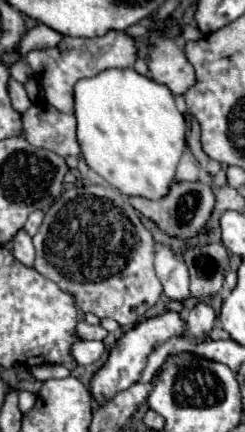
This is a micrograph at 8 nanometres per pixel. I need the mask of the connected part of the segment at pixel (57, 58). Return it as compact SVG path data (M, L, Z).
M112 30L112 32L108 32L106 36L100 36L100 38L70 38L70 36L64 36L58 46L56 48L28 52L24 60L32 68L34 76L40 80L40 86L42 86L44 96L46 96L46 102L52 104L54 108L58 108L60 112L68 112L68 114L72 114L72 110L74 110L72 86L78 80L88 78L88 76L96 76L98 72L108 70L108 68L132 66L134 60L136 60L134 40L128 38L120 30Z

